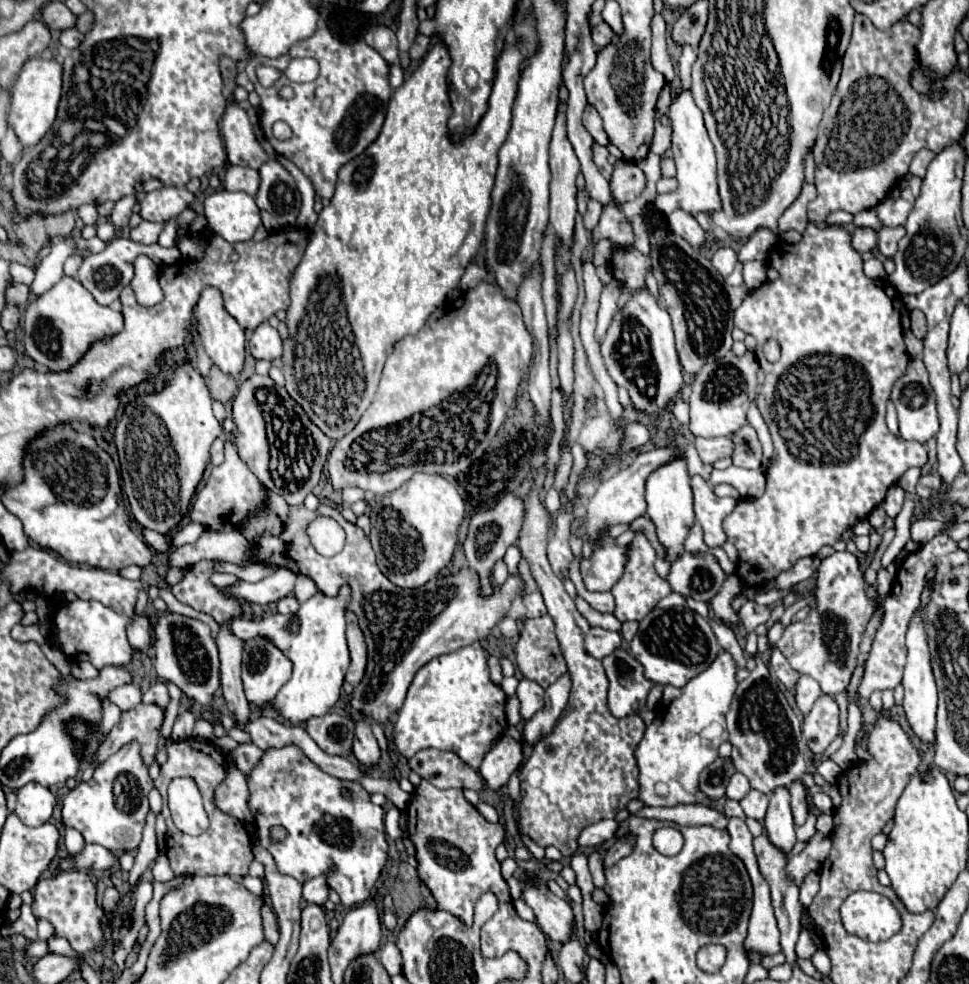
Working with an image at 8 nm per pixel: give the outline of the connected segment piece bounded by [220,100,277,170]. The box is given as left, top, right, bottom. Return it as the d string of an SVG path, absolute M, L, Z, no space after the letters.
M235 100L225 108L220 122L220 134L231 164L259 170L261 164L277 160L277 156L269 156L255 140L253 124L249 122L247 112Z

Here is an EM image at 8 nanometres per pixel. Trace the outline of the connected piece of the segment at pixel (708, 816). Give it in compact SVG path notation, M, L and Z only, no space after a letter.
M679 804L673 808L641 808L637 812L637 816L643 818L657 818L657 820L671 820L677 822L681 826L713 826L719 830L727 828L727 818L717 812L715 808L707 808L707 806L693 806L693 804Z

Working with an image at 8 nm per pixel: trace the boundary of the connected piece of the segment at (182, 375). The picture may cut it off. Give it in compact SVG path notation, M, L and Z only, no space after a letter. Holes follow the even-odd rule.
M183 360L177 364L177 368L171 370L169 382L161 390L153 394L141 394L125 404L125 412L115 426L115 446L119 452L121 478L131 504L131 512L143 528L169 536L177 528L179 520L187 514L191 496L195 494L195 488L209 462L209 448L213 440L223 432L219 420L212 413L212 402L205 378L189 360ZM189 414L197 414L197 420L191 420Z

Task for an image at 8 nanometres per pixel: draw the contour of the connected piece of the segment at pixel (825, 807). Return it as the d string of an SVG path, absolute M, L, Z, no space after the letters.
M823 792L815 794L815 796L813 796L813 802L815 802L815 806L817 806L823 814L831 814L831 812L833 812L833 802L831 802L831 798L829 798L827 794L823 794Z

